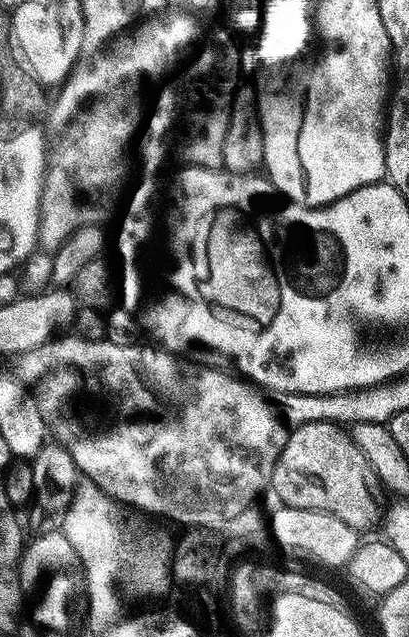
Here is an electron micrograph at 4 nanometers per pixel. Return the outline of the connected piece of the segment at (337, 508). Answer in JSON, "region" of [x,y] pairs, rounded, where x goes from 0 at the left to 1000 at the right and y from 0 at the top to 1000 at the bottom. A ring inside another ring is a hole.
{"region":[[[773,658],[763,664],[716,669],[704,678],[699,705],[689,705],[685,721],[675,725],[660,765],[677,771],[692,794],[807,805],[846,818],[846,824],[856,824],[873,837],[892,837],[890,834],[924,826],[927,821],[932,826],[929,771],[934,772],[934,760],[907,728],[900,727],[897,716],[829,662]]]}

